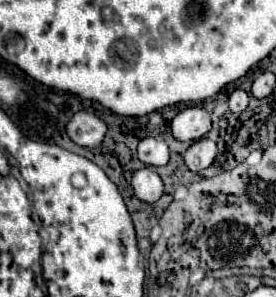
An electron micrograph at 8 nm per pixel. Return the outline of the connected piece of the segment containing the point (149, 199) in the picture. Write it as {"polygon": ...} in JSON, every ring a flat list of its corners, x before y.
{"polygon":[[148,167,134,171,132,175,132,189,134,195,144,201,144,203,154,203,162,197,164,193,164,183,160,179,160,175]]}

